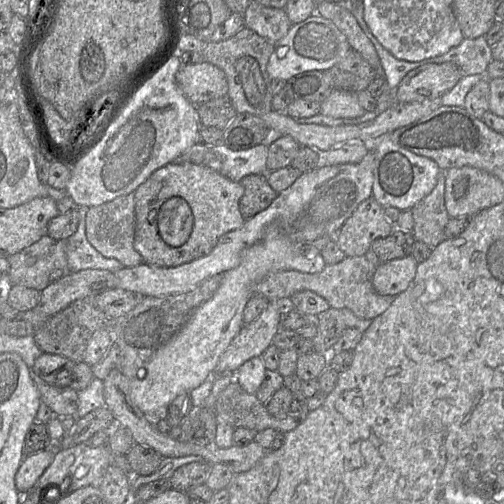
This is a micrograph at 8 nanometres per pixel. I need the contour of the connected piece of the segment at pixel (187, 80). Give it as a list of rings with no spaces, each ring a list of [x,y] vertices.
[[[209,62],[182,64],[175,80],[179,90],[195,106],[228,93],[225,73]]]

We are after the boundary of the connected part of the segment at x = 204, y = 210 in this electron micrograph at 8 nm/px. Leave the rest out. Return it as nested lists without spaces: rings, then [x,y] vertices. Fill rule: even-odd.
[[[169,163],[153,172],[151,176],[134,191],[133,194],[135,199],[134,249],[141,255],[144,263],[152,266],[176,267],[205,256],[212,251],[220,237],[226,233],[241,228],[246,221],[239,209],[240,199],[244,195],[244,187],[241,182],[231,181],[218,172],[203,165],[193,163]]]

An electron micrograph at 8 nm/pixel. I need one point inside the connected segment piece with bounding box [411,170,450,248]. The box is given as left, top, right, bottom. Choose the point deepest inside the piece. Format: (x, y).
(430, 216)

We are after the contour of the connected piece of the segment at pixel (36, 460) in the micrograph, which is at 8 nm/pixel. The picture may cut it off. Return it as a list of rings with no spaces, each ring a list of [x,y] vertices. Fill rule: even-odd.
[[[51,444],[51,449],[44,449],[23,458],[15,474],[15,486],[21,495],[35,486],[39,477],[53,461],[57,450],[59,449],[54,449]]]

